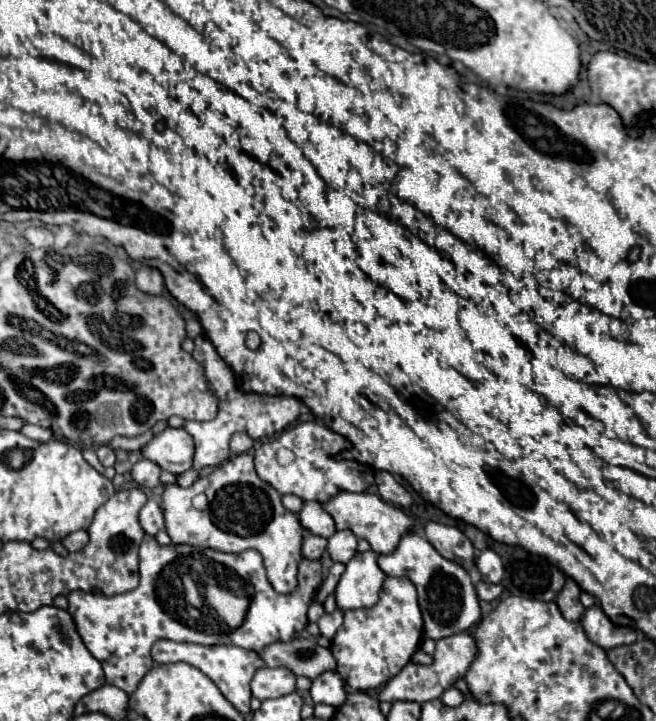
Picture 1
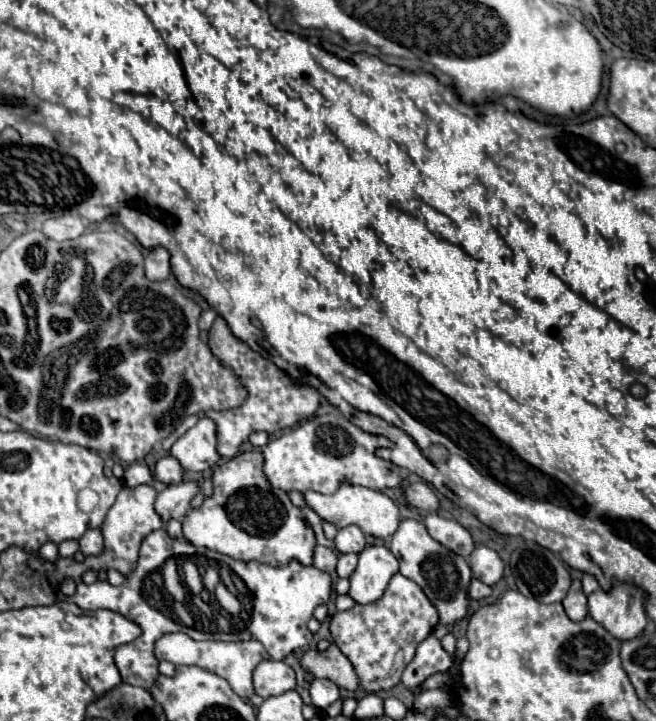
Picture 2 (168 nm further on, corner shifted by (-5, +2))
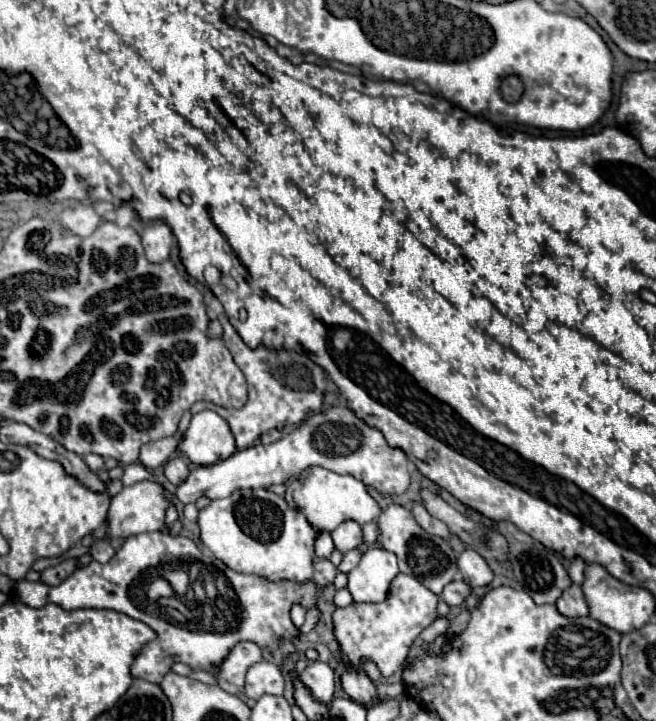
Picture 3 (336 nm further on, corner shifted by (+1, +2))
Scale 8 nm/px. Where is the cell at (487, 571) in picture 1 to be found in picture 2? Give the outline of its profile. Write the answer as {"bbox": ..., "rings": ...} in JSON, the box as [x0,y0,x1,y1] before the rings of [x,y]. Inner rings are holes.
{"bbox":[469,546,505,586],"rings":[[[477,546],[471,556],[469,556],[469,562],[471,562],[471,570],[473,570],[473,576],[479,578],[481,582],[487,582],[489,586],[497,584],[501,578],[503,578],[503,570],[505,570],[505,564],[503,560],[499,558],[499,554],[487,546]]]}

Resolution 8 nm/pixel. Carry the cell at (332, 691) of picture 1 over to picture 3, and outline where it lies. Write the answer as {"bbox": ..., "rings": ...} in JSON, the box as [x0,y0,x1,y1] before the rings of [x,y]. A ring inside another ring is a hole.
{"bbox":[299,660,335,704],"rings":[[[315,660],[299,676],[317,700],[325,704],[331,702],[333,692],[335,692],[335,672],[329,664]]]}

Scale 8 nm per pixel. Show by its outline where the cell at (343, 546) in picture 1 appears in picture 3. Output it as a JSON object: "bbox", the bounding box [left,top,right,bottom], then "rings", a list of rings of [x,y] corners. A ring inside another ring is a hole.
{"bbox":[331,520,363,554],"rings":[[[345,520],[331,532],[331,538],[335,542],[335,548],[345,554],[345,552],[361,546],[361,542],[363,542],[361,526],[355,520]]]}

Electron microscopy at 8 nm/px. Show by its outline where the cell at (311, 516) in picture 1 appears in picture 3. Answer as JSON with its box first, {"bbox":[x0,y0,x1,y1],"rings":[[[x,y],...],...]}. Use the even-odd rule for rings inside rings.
{"bbox":[315,532,335,558],"rings":[[[319,532],[317,540],[315,540],[315,556],[317,558],[329,558],[331,552],[335,550],[333,546],[333,540],[331,540],[331,534],[329,532]]]}

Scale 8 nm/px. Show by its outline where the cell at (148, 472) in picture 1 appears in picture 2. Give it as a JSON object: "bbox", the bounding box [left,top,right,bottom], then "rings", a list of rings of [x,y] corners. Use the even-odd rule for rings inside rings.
{"bbox":[153,456,183,484],"rings":[[[165,456],[165,458],[157,460],[153,476],[155,476],[155,480],[159,480],[163,484],[179,484],[183,478],[183,472],[181,472],[179,462],[175,462],[175,458]]]}

